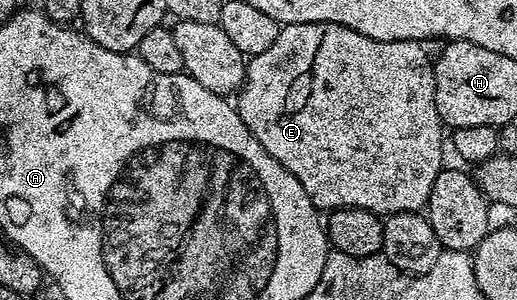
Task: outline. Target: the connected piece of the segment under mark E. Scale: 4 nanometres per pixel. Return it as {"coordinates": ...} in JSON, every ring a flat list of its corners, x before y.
{"coordinates":[[319,21,318,23,298,23,281,28,278,39,274,39,274,47,266,47,257,57,247,62,244,71,244,83,234,97,234,104,242,123,250,127,250,135,266,147,266,151,290,175,302,183,306,195,321,211,334,209,365,209,383,219,395,213,419,213,425,208,430,199,430,190,434,187,434,179,438,179,440,170,445,168,444,149,446,153,446,126,440,120,438,107,434,99,434,61,423,44,419,41,379,41,370,39,366,35,358,35,350,27,342,27,338,23]]}

